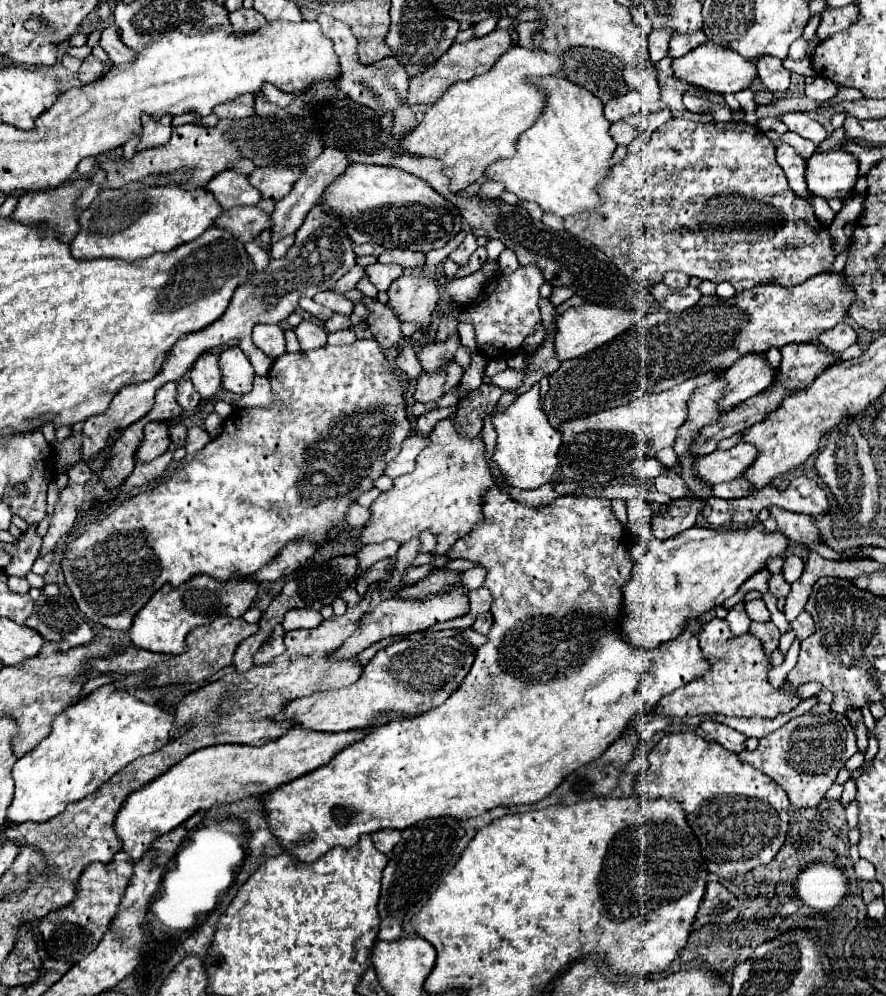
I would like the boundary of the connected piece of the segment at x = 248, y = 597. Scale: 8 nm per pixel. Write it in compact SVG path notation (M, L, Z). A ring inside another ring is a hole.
M193 576L185 584L173 588L171 584L165 584L135 616L129 636L131 642L137 648L149 650L149 652L169 652L169 654L181 654L187 644L185 638L191 632L191 628L199 624L209 624L213 618L225 614L239 618L247 612L253 598L257 594L257 584L253 580L245 580L235 576L231 582L217 582L207 576Z

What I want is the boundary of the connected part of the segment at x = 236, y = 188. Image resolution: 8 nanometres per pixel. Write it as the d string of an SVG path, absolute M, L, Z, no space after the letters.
M235 170L221 172L205 188L213 192L213 196L225 210L235 206L253 206L261 200L261 192L251 186L247 174L239 174Z

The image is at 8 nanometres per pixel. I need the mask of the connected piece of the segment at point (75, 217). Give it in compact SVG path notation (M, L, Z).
M75 178L75 180L65 180L61 186L55 186L55 188L47 188L47 190L39 190L39 192L25 192L25 194L21 194L19 204L17 204L15 212L11 214L11 218L21 220L23 224L49 222L57 230L59 238L69 244L79 232L81 212L77 212L77 198L81 196L81 192L87 186L91 186L91 178Z

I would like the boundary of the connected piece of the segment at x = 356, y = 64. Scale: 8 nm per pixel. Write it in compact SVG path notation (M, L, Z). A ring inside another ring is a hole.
M319 14L317 16L317 22L321 24L323 32L327 36L331 36L331 40L335 40L335 52L337 52L339 62L341 62L341 78L337 80L337 86L343 88L343 92L349 98L353 98L353 100L357 100L357 102L373 108L375 112L381 112L381 114L391 112L391 116L395 114L397 108L405 106L407 80L409 80L409 76L407 76L405 68L399 66L399 62L395 58L383 58L381 62L375 62L371 66L365 66L357 58L355 36L353 36L351 28L347 28L347 24L343 24L343 22L335 20L333 16L327 16L327 14Z

